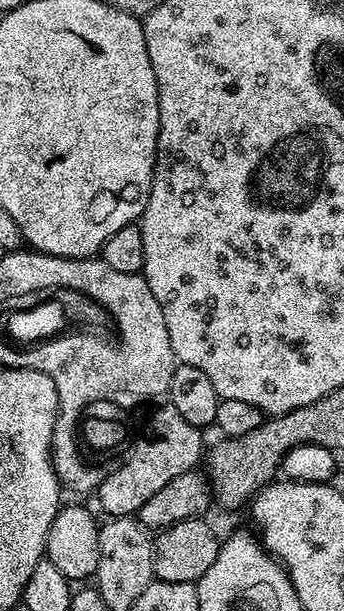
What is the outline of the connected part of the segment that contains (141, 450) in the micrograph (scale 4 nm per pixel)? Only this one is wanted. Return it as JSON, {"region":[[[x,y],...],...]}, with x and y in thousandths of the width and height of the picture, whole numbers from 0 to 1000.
{"region":[[[474,663],[453,668],[424,692],[424,707],[392,725],[387,720],[372,743],[337,769],[279,800],[285,823],[311,836],[311,845],[398,845],[407,827],[477,800],[488,787],[512,787],[523,774],[567,769],[593,745],[587,712],[590,707],[570,696],[547,696],[506,666]]]}

